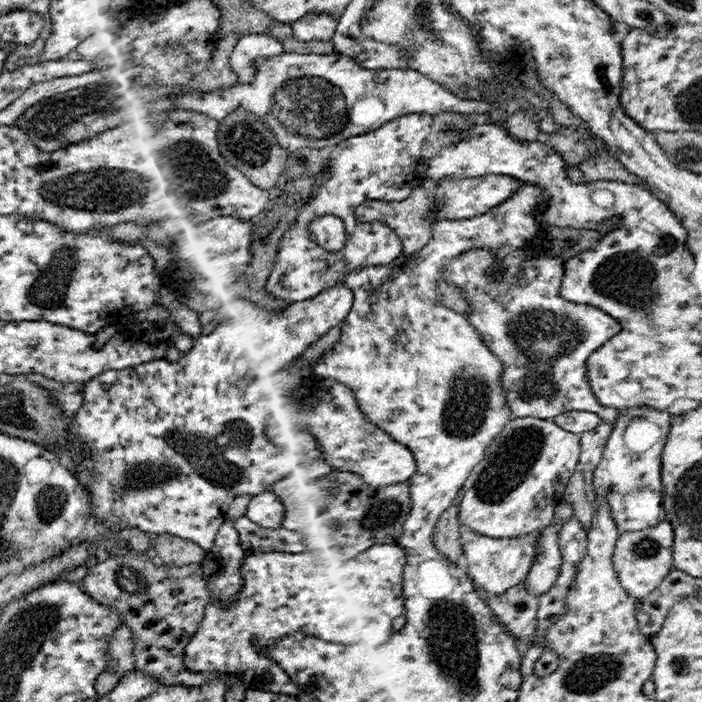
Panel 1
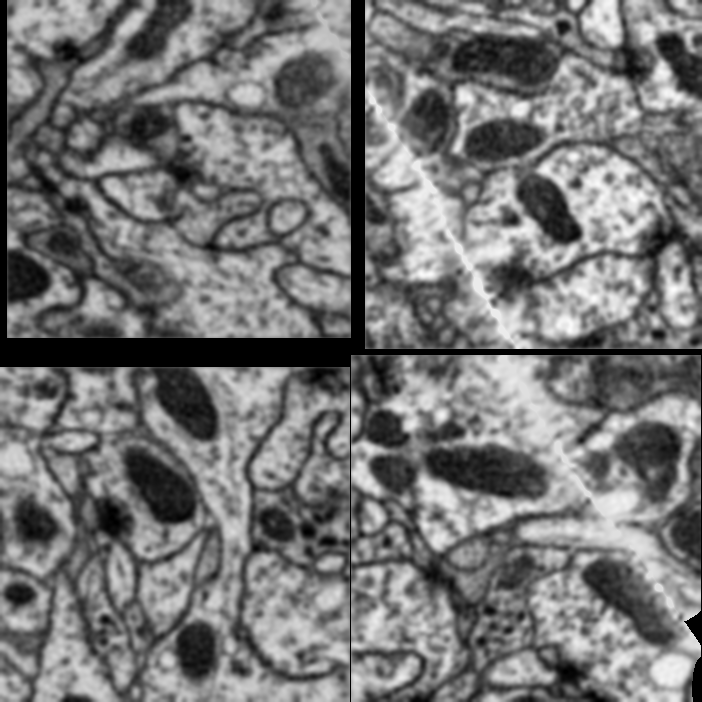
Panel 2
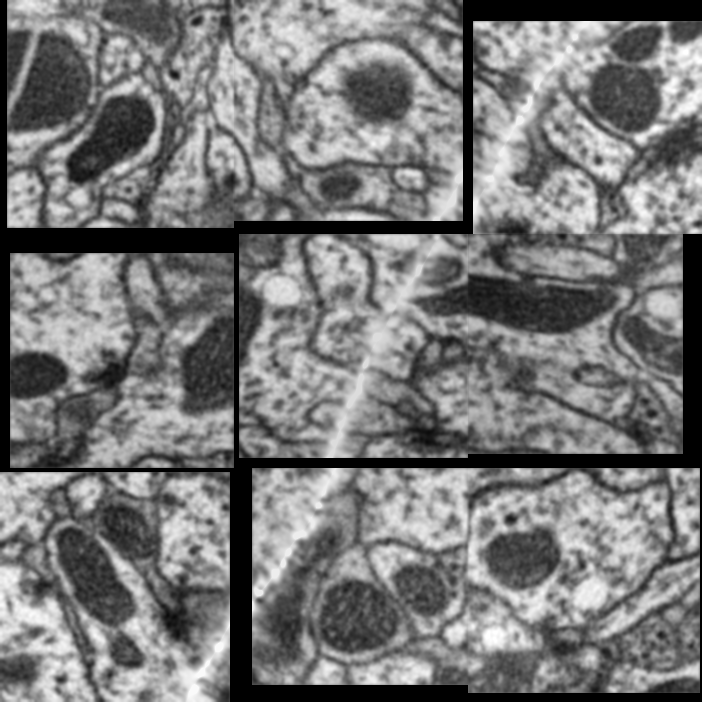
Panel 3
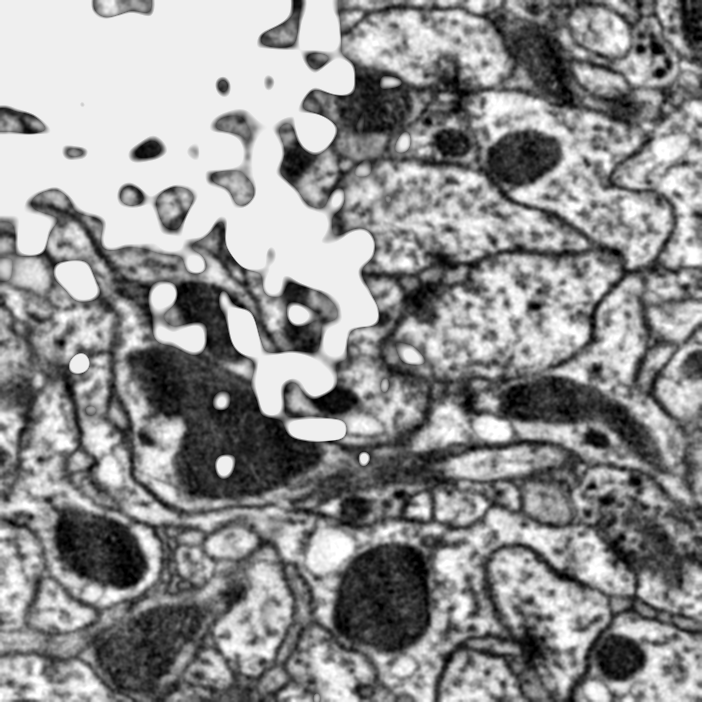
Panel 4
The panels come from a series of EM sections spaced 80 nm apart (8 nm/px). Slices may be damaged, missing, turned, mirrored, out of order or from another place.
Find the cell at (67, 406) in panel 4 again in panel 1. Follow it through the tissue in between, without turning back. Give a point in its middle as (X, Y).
(626, 477)

